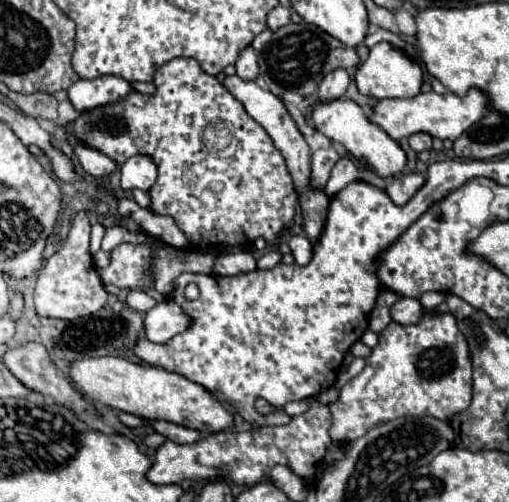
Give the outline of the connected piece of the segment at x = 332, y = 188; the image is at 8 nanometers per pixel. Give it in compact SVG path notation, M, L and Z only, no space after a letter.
M341 158L341 160L333 166L333 170L331 170L331 178L329 178L329 182L325 184L323 192L325 192L327 196L335 196L335 194L337 194L339 190L343 190L349 182L355 182L355 180L370 182L383 190L386 188L384 179L371 171L367 172L359 170L349 158Z

